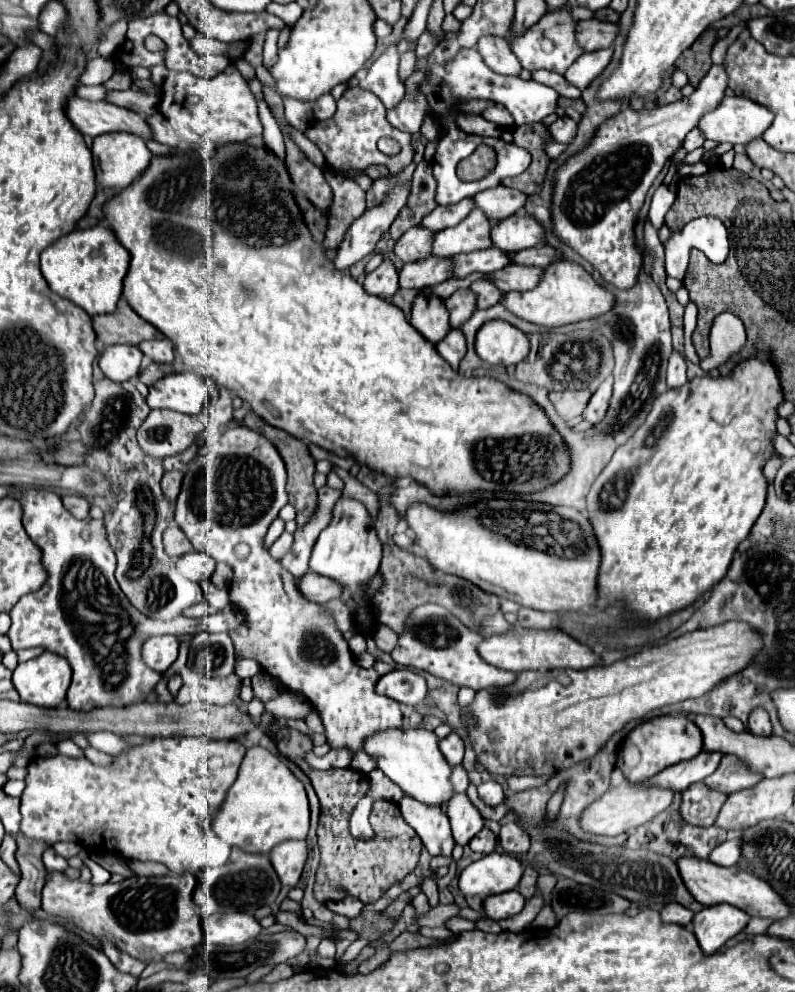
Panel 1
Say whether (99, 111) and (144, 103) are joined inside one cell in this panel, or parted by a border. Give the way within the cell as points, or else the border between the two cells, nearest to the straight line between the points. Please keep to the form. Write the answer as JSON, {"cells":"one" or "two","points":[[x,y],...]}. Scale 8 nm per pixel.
{"cells":"two","points":[[106,101],[111,102],[112,104],[116,104],[116,106],[121,106],[122,108],[128,108],[128,110],[140,113],[141,115],[147,118]]}

